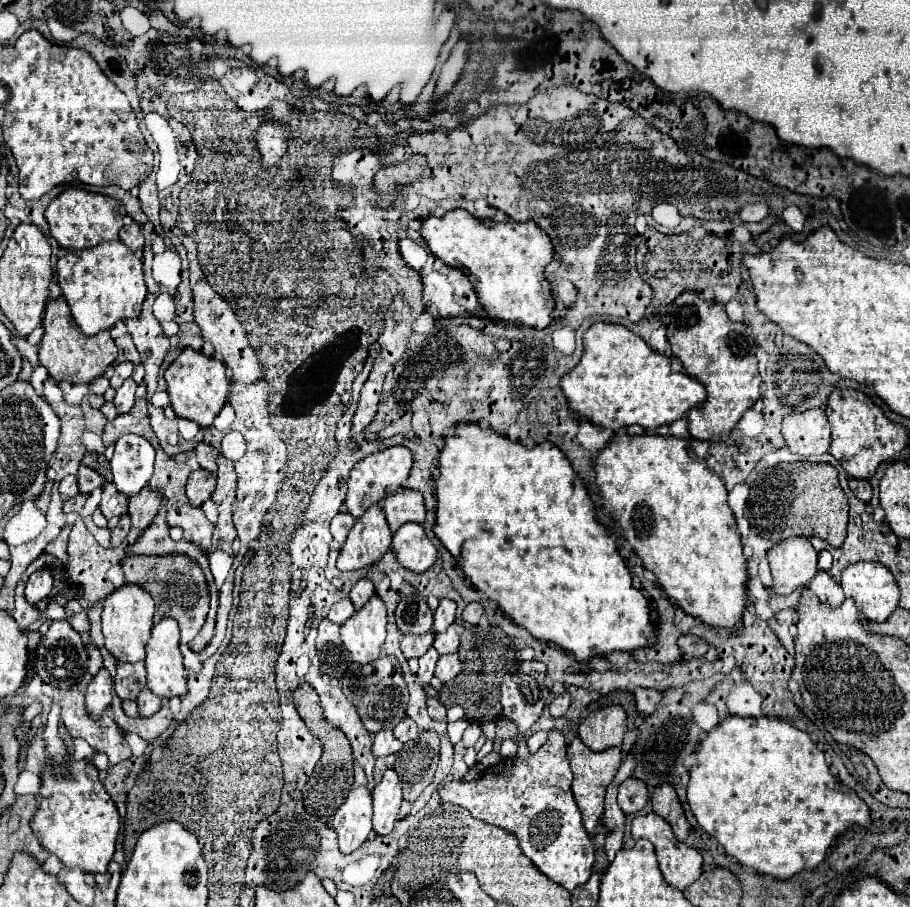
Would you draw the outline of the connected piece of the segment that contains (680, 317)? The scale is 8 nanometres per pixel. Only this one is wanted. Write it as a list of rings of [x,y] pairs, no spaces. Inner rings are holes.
[[[685,291],[669,305],[667,341],[675,357],[681,359],[685,373],[707,389],[707,399],[687,413],[693,439],[709,441],[713,435],[729,433],[741,415],[759,399],[761,375],[757,371],[755,345],[749,341],[743,323],[731,323],[725,307],[717,301],[703,301]]]

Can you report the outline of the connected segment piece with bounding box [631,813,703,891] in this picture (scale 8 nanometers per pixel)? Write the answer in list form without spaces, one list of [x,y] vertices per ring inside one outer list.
[[[655,813],[635,817],[633,823],[631,823],[631,835],[633,835],[635,841],[637,841],[637,839],[647,839],[647,841],[653,843],[655,853],[657,853],[657,859],[659,859],[659,869],[661,869],[661,873],[663,873],[663,879],[665,879],[671,887],[683,891],[685,887],[689,887],[693,881],[699,879],[699,875],[701,875],[701,871],[703,871],[703,869],[701,869],[701,867],[703,867],[703,857],[701,857],[701,853],[699,853],[697,849],[691,849],[691,847],[687,847],[685,843],[677,841],[677,839],[673,837],[671,825],[669,825],[663,817],[657,817]]]

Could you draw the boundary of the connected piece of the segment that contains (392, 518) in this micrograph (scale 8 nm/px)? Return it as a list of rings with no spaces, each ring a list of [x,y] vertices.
[[[399,489],[397,493],[385,497],[379,501],[379,507],[383,509],[391,533],[395,533],[403,523],[425,521],[425,505],[423,495],[413,489]]]

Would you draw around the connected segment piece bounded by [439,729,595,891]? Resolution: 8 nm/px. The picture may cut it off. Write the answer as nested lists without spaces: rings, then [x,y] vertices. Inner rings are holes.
[[[553,729],[545,745],[531,753],[529,759],[503,759],[485,769],[475,781],[449,781],[439,791],[439,797],[443,803],[467,809],[475,819],[513,833],[523,855],[529,857],[541,873],[567,891],[573,891],[575,887],[585,885],[591,877],[595,847],[581,823],[579,807],[571,795],[571,767],[565,751],[567,737],[563,731]]]

